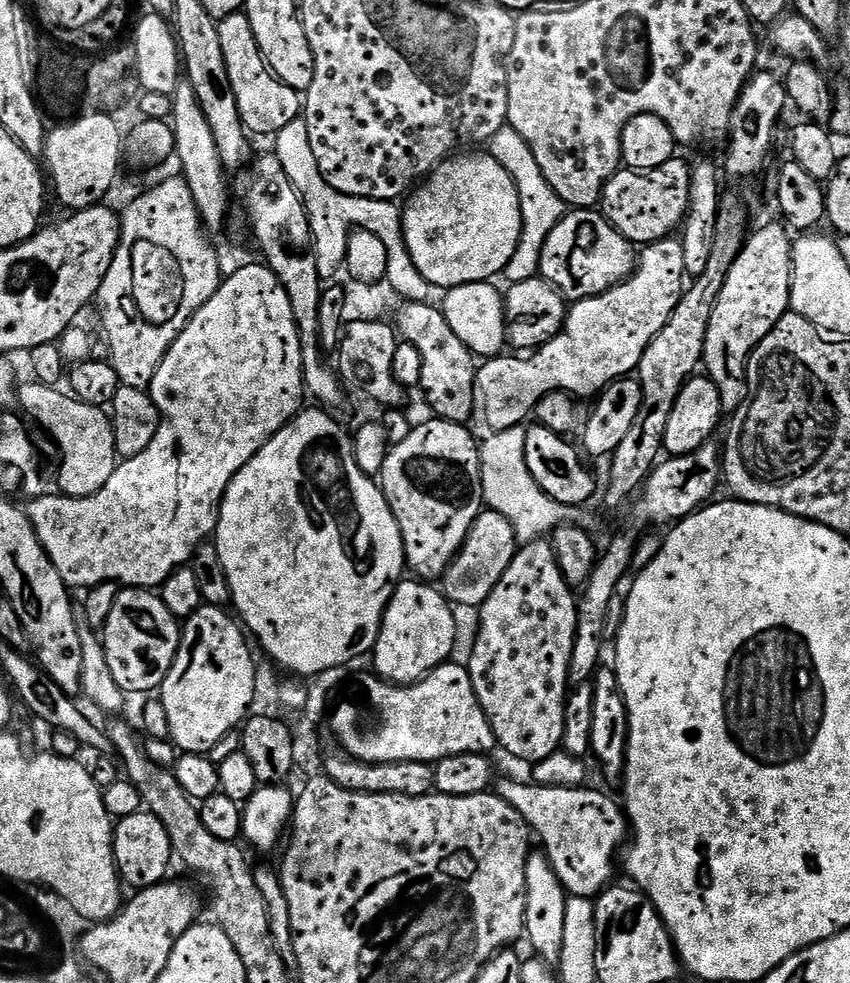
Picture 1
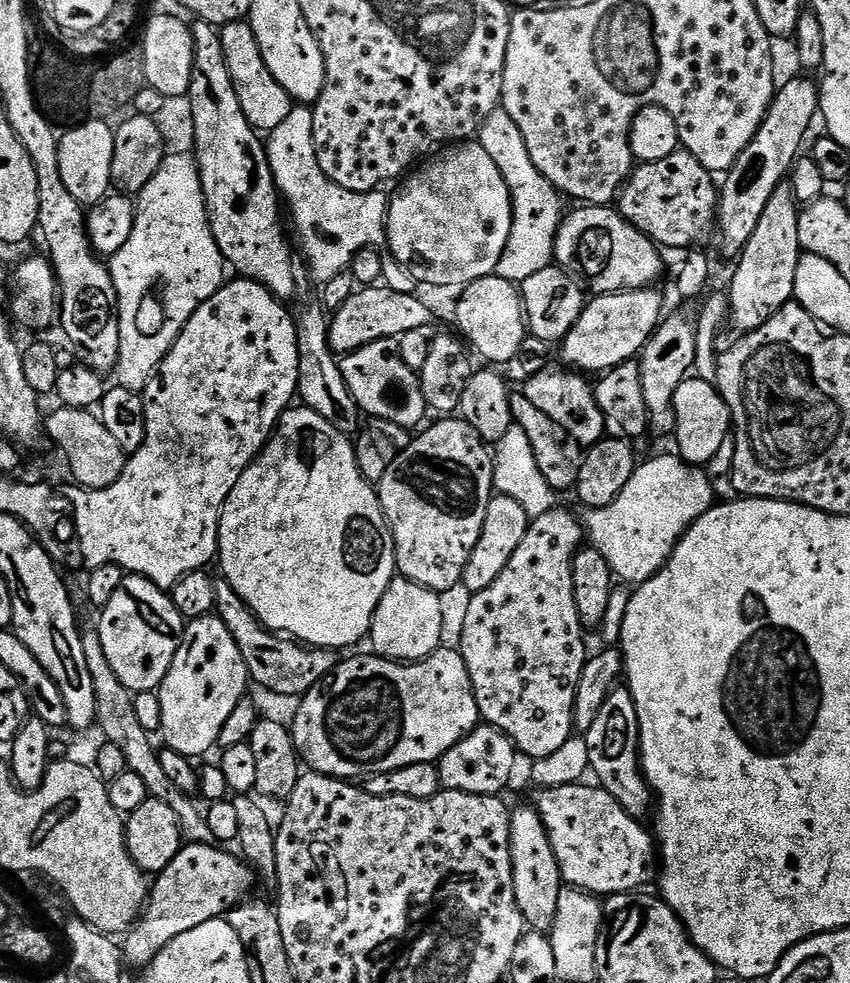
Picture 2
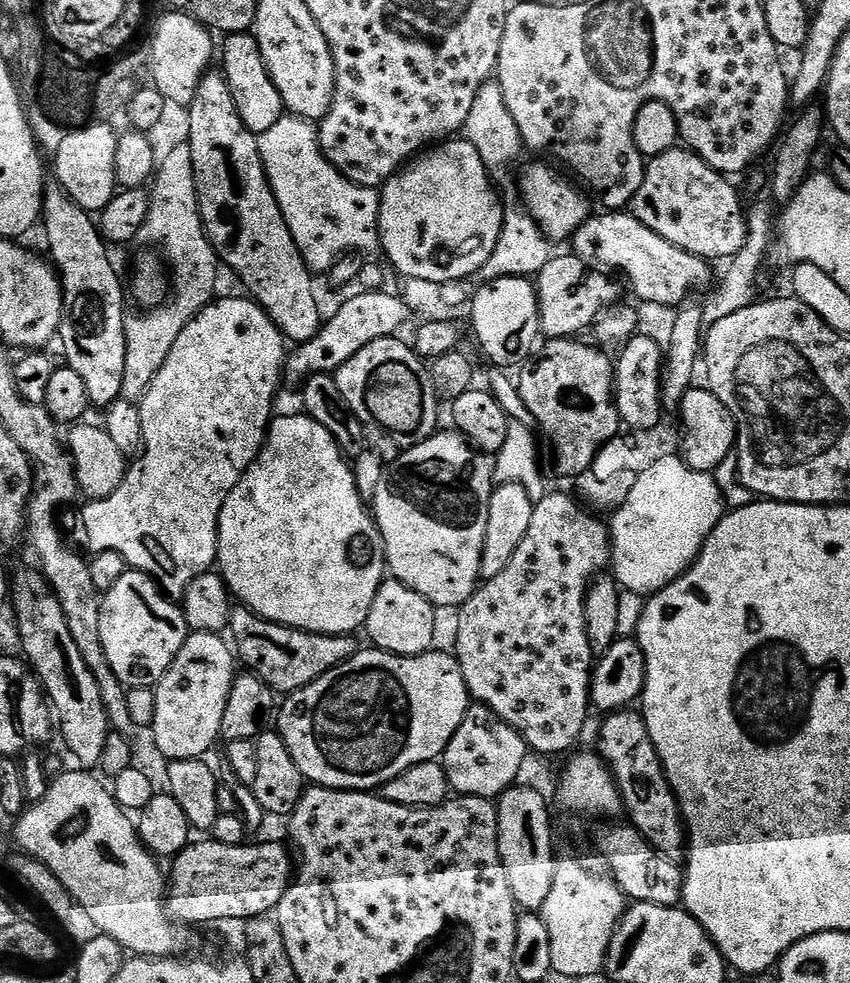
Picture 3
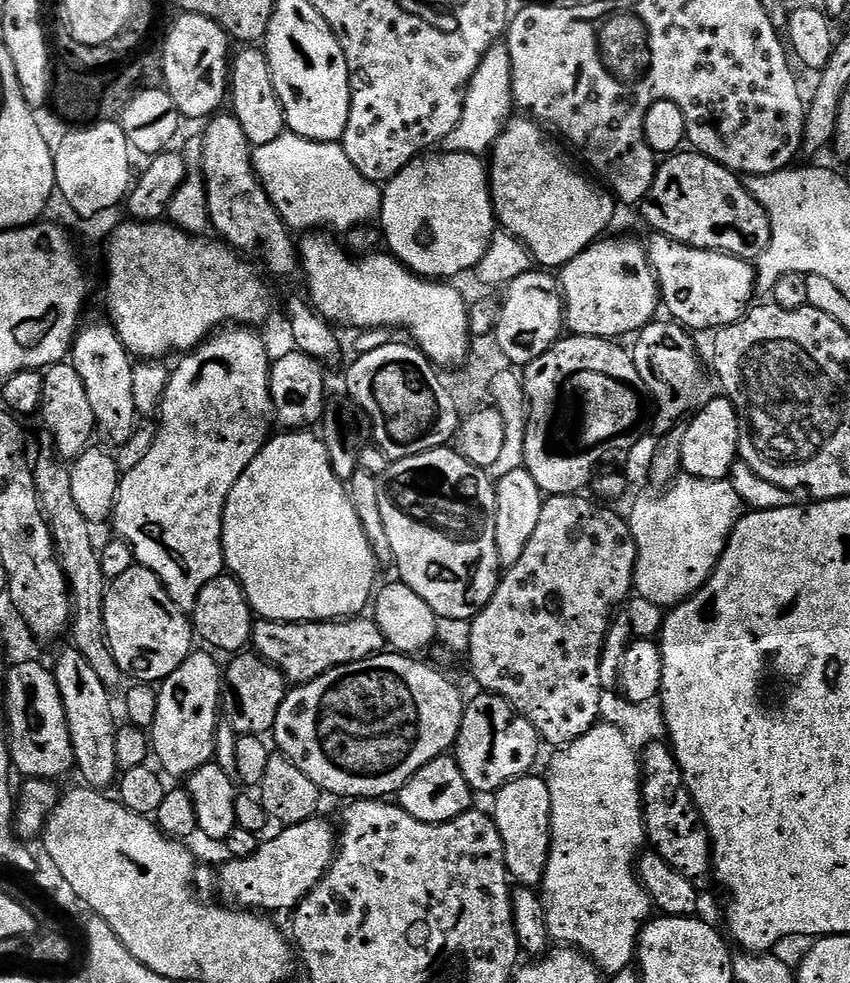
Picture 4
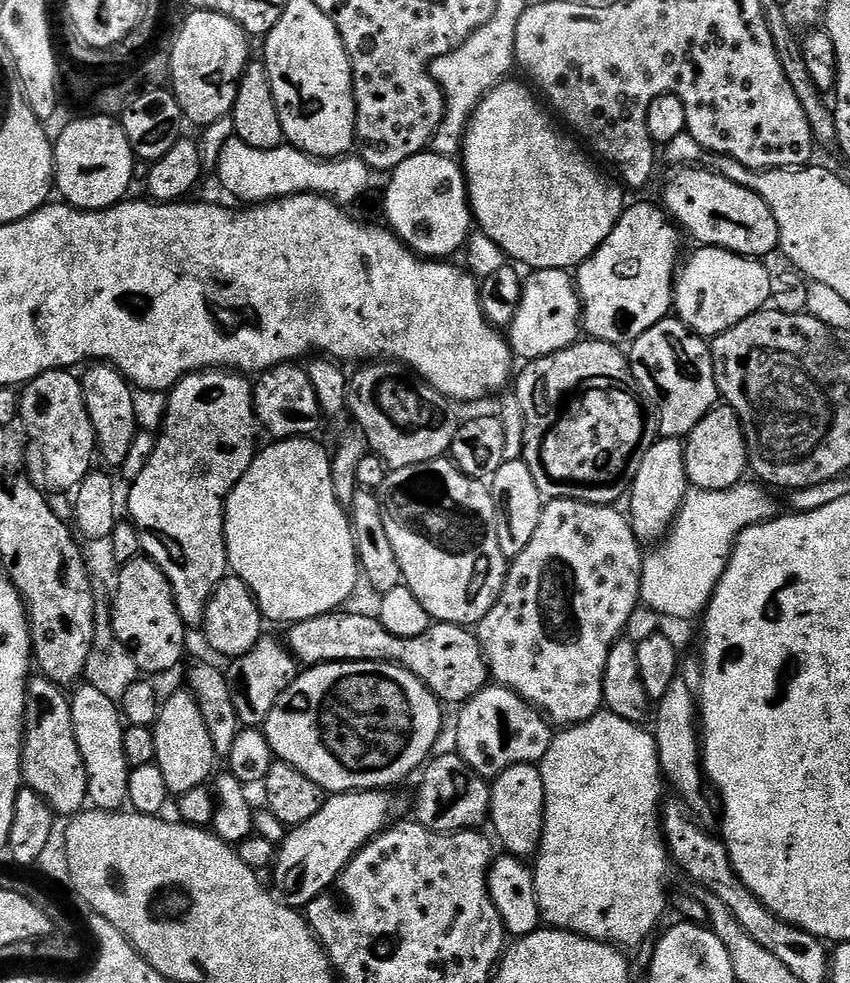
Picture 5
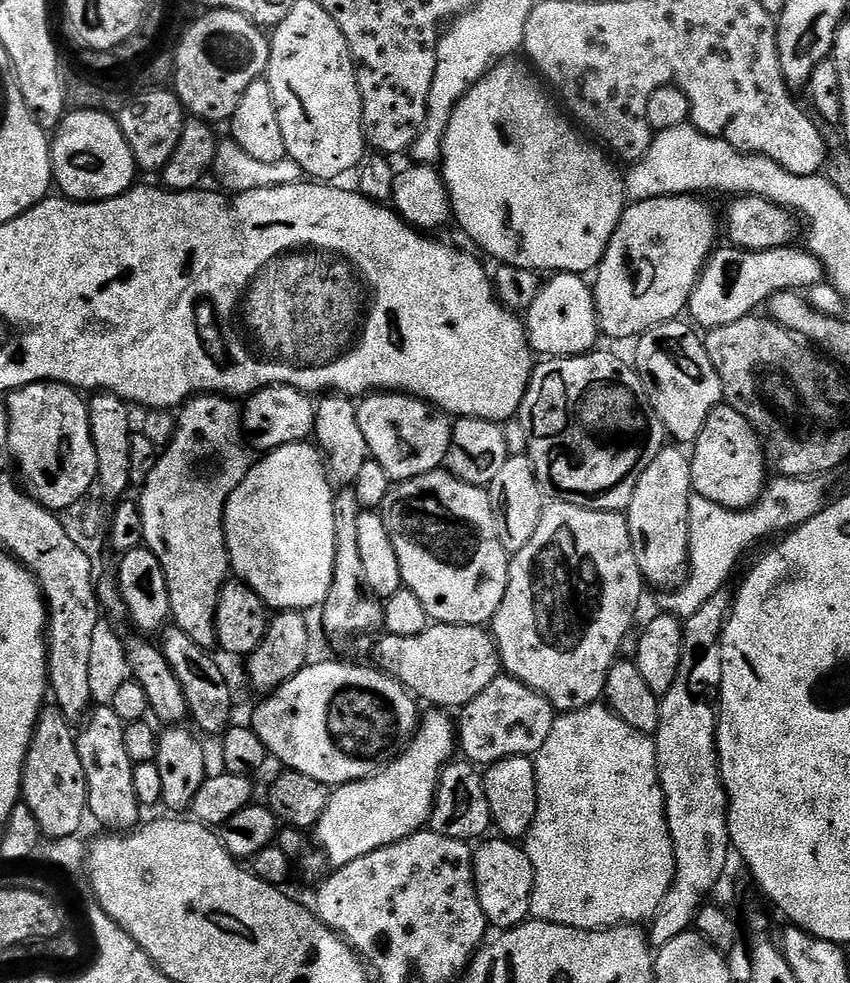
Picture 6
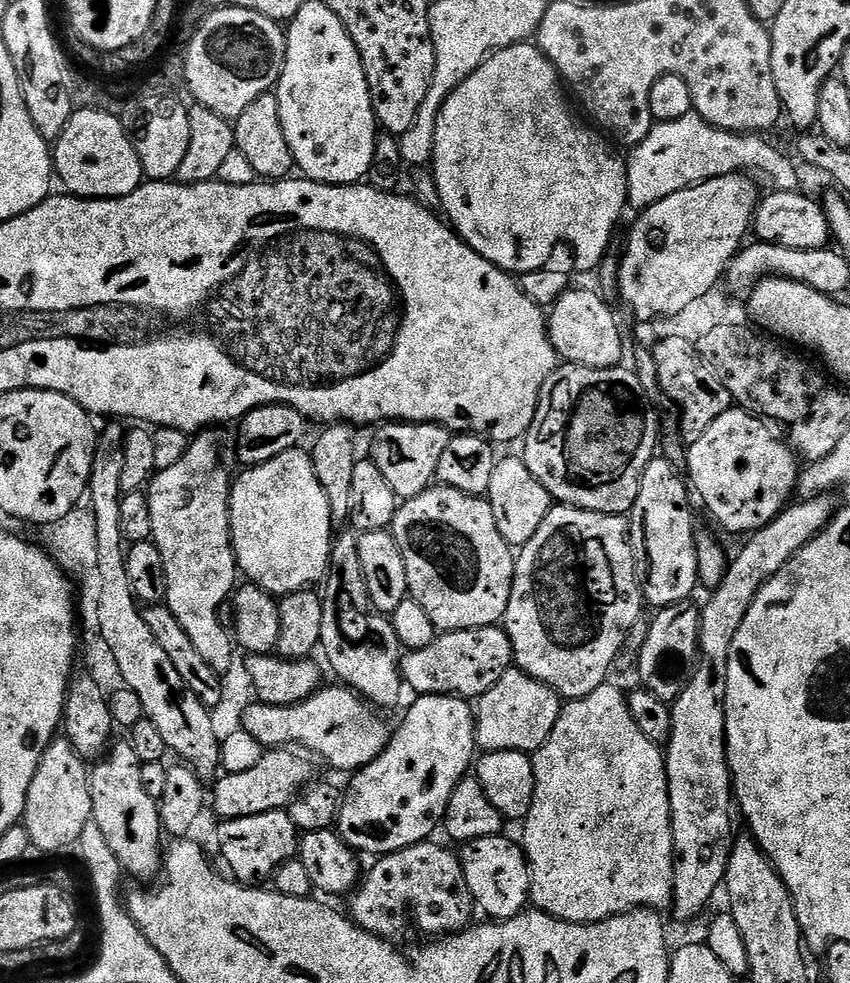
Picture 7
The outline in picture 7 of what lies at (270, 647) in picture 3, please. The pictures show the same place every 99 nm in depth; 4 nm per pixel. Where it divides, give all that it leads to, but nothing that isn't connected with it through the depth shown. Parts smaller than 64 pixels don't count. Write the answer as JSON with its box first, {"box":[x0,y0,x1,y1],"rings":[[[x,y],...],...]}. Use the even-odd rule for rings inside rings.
{"box":[399,627,513,701],"rings":[[[503,627],[467,628],[457,632],[440,632],[426,646],[414,648],[399,657],[399,673],[403,683],[421,696],[462,696],[475,701],[502,674],[513,667],[512,647]]]}

